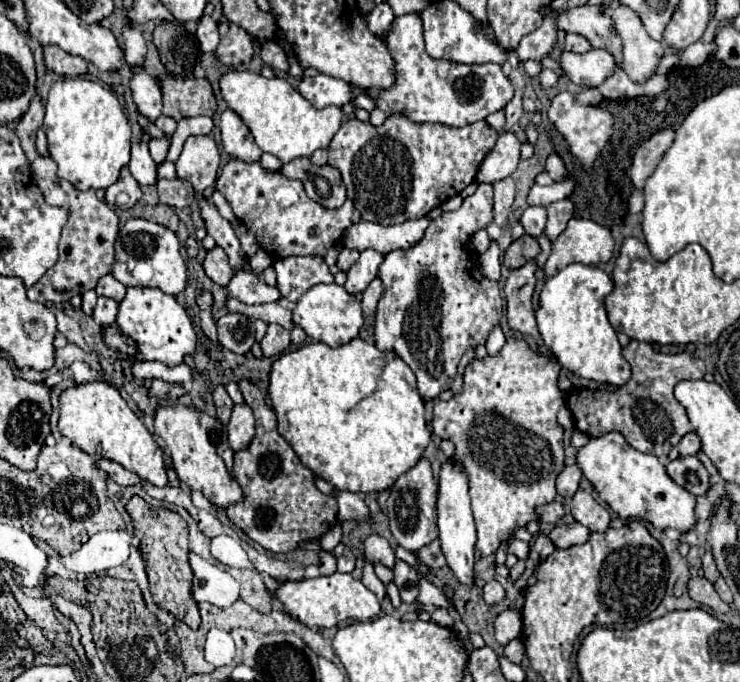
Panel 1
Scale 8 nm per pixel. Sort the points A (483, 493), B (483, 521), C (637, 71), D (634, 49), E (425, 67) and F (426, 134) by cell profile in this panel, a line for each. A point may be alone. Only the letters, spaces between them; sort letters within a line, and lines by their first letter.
A B
C D
E
F

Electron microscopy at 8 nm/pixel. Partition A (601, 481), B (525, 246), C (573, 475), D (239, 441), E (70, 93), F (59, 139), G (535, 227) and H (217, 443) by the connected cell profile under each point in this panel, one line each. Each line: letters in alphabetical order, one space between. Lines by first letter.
A
B
C
D
E F
G
H

